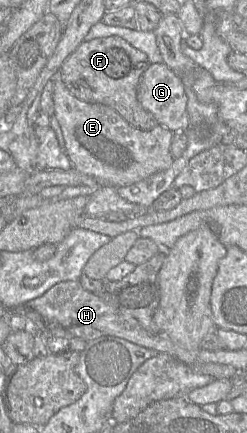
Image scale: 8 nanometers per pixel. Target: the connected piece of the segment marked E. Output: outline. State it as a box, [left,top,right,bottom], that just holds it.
[53,71,173,188]

